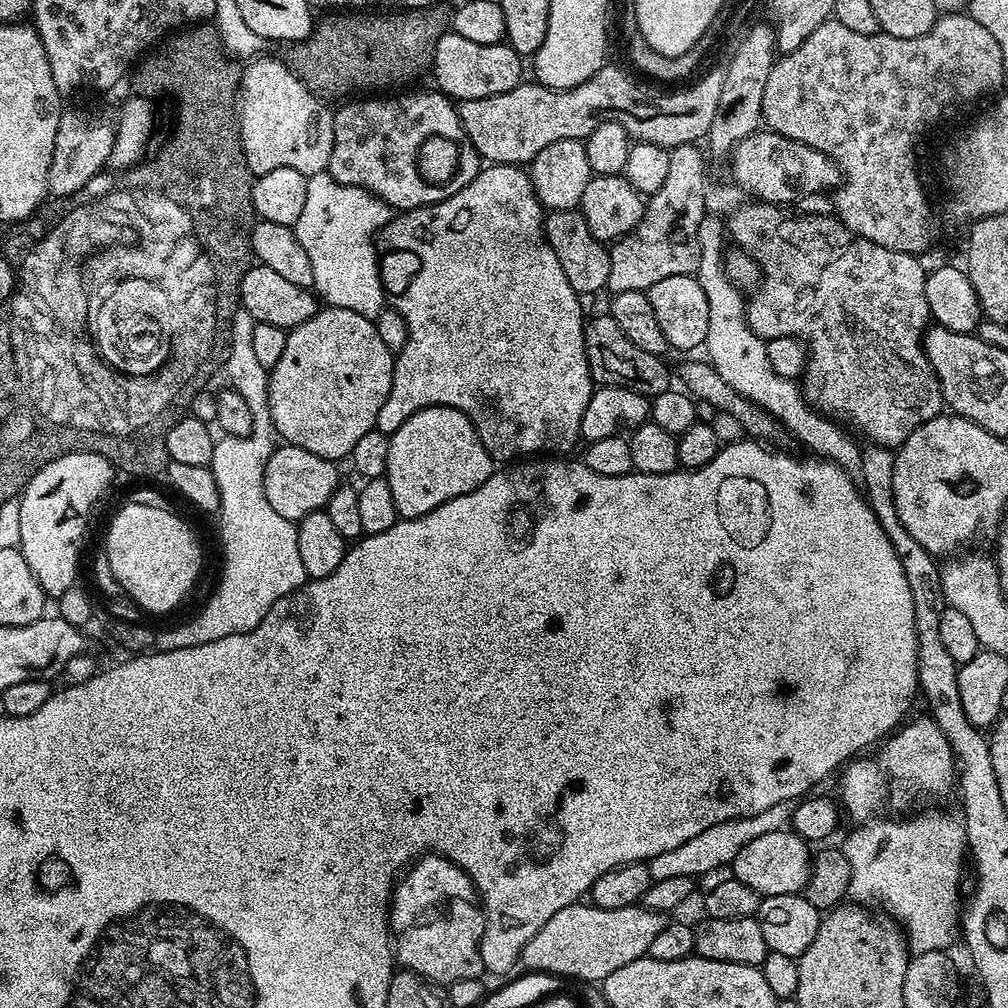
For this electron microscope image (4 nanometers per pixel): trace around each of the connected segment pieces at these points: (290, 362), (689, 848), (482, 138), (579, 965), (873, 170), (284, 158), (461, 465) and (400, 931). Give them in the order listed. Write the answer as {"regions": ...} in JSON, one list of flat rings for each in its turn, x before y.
{"regions":[[[331,306,321,307,306,322,294,326,286,338,286,346,283,347,282,358,272,367,268,374,268,405,270,406,270,418,275,435,285,444,293,444,302,450,310,450,310,454,318,454,322,458,333,462,351,457,354,446,362,438,362,434,373,431,378,418,378,410,382,410,382,402,386,402,386,394,390,394,392,385,392,365,394,363,393,349,388,349,384,336,375,328,373,321,362,314,354,314,354,310,342,310]],[[791,803,779,804,770,806,770,810,762,810,762,814,739,816,733,820,709,826,707,830,702,830,702,834,690,838,690,842,682,842,682,846,674,846,674,850,666,850,666,854,658,854,647,861,653,881,683,875,700,878,707,872,714,871,715,868,727,869,738,854,738,850,742,850,742,846,754,842,754,838,759,838,762,834,774,834,774,830,779,828,787,829,792,819,792,809]],[[605,66,599,68,589,80,582,82,577,88,547,88,539,82,522,82,514,86,514,90,506,90,506,94,490,94,490,98,462,100,458,104,462,130,466,130,468,141,474,146,481,161,517,166,531,165,533,158,542,154,546,146,551,146,553,142,562,142,562,138,584,141,602,122,611,120,625,128,633,141,650,142,669,150,683,144,696,144,707,137,714,122,714,114,718,110,718,98,722,94,723,71,712,72,709,76,702,77,697,84,689,83,684,86,689,88,684,88,681,92,664,91,668,93,643,88,639,84,641,81,635,75,632,76,627,76,620,68]],[[577,902,558,910,520,955,520,964,529,972,547,972,561,978,573,976,576,980,602,982,614,970,648,955,650,942,670,922,662,912,631,904,622,910,602,910,588,902]],[[963,11,960,12,952,12,949,16,941,15,934,22,934,26,918,38,894,38,881,31,874,34,857,34,855,30,842,26,842,22,829,18,825,24,818,26,818,30,814,30,814,34,810,34,810,38,806,38,806,42,802,42,802,46,798,46,798,50,783,53,773,64,770,78,766,78,766,90,762,94,761,108,763,123,780,136,791,140,801,140,806,146,826,154,840,167,842,179,830,196,835,219,846,225,853,236,861,236,878,246,886,246,886,250,923,254,934,244,932,242,932,204,924,193,924,184,920,181,919,170,916,169,916,143,919,142,920,135,931,124,938,123,951,108,956,108,959,104,972,104,975,100,990,95,991,92,999,93,1001,91,999,88,1004,84,1006,57,1002,54,1002,46,998,46,994,34,990,34,990,30,982,26,982,22,974,22,972,16]],[[264,56,256,60,240,74,239,90,243,93,243,107,238,111,238,129,240,145,244,150,244,158,248,171,253,177,270,174,270,170,298,170,309,177,325,171,330,162,330,150,334,146,333,109,296,76,283,59,271,60]],[[434,406,415,412,396,432,388,436,388,471,386,479,390,486,390,494,394,494,396,515,401,520,413,520,438,506,442,502,450,502,450,498,458,498,462,494,470,494,494,471,492,453,486,450,478,430,472,425,472,420,453,408]],[[425,854,399,877,390,905,390,932,394,937,394,956,401,969,417,972,437,986,447,986,459,980,474,980,486,968,482,945,486,940,486,913,478,903,478,893,472,880,445,856]]]}

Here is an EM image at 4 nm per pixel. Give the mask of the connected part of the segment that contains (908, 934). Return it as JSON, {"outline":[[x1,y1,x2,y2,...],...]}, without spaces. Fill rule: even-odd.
{"outline":[[924,812,921,816,916,816,913,820,904,820,908,818,896,818,900,820,884,820,885,818,873,818,867,822,861,823,857,832,852,832,842,841,842,847,846,858,852,867,850,874,850,886,848,887,848,896,855,903,861,906,871,905,874,903,884,903,883,911,887,913,891,919,900,925,908,942,908,947,913,953,917,952,943,952,951,949,952,939,958,936,958,919,960,916,960,908,956,903,960,900,960,871,964,868,964,860,966,864,966,837,964,834,964,822,959,815,948,817,943,816,940,812]]}

